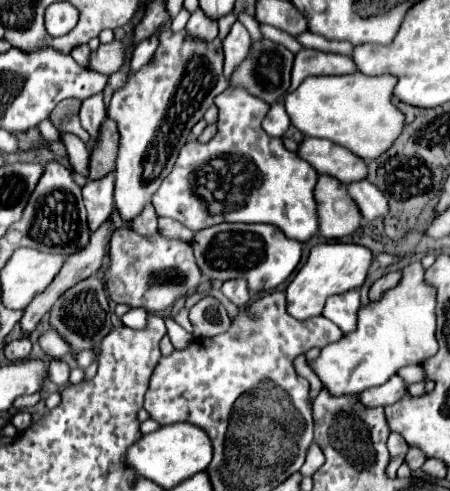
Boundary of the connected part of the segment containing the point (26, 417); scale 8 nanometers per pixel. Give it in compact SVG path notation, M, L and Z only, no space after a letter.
M20 410L20 412L16 412L16 414L12 416L10 424L12 424L18 432L22 432L22 430L28 428L28 424L32 424L32 416L30 416L26 410Z

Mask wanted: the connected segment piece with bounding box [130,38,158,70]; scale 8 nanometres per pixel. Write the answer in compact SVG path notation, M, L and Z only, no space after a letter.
M156 38L144 40L144 42L132 52L132 58L130 58L130 70L138 70L140 66L144 66L144 64L152 58L156 46L158 46L158 40L156 40Z

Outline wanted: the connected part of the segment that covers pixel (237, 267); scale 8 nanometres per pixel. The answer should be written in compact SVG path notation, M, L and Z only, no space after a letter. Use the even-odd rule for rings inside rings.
M216 224L212 228L198 230L194 234L192 248L196 264L206 278L220 282L244 278L252 292L274 290L276 284L282 284L292 274L302 256L302 244L288 240L270 224Z

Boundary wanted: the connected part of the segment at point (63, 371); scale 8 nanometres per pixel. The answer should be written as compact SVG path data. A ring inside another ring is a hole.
M50 362L48 366L48 380L56 386L66 386L68 384L68 374L70 374L70 368L66 362Z

